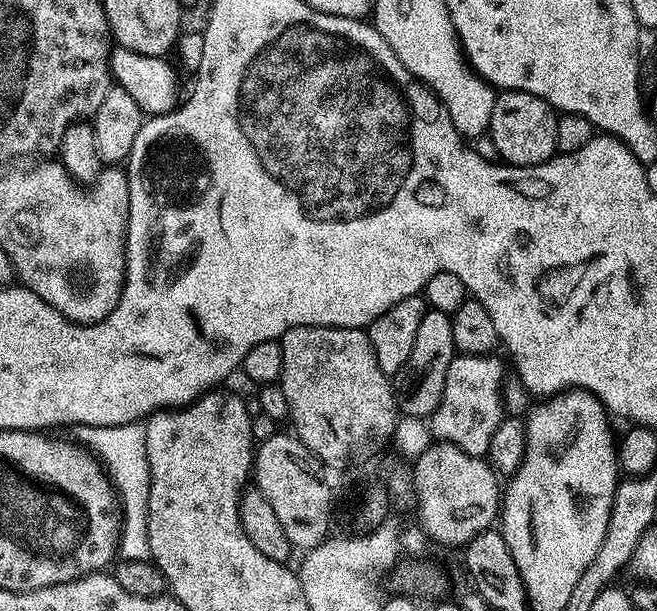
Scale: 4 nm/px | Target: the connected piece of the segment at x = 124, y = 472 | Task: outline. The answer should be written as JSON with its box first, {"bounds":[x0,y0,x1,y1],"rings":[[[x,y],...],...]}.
{"bounds":[75,424,150,560],"rings":[[[85,424],[75,429],[79,443],[99,463],[122,509],[122,527],[118,556],[120,560],[146,560],[150,557],[150,534],[146,534],[148,521],[148,503],[150,502],[150,462],[146,458],[146,430],[144,424],[123,424],[122,426],[106,426],[91,428]]]}

